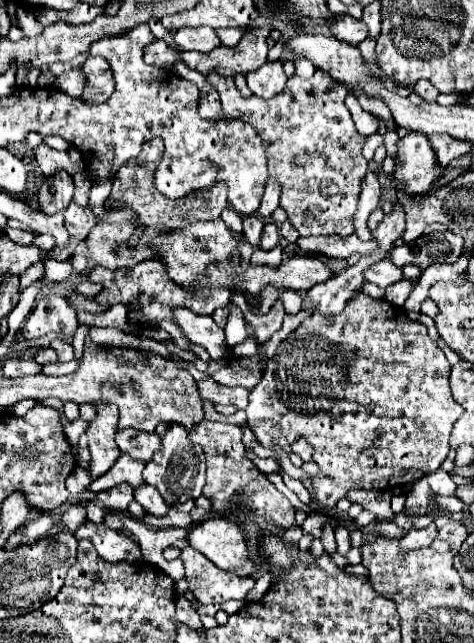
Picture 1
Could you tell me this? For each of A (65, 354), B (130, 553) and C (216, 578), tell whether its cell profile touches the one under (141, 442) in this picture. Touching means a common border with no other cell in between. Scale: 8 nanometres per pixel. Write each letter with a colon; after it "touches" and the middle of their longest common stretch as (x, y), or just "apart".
A: apart
B: apart
C: apart

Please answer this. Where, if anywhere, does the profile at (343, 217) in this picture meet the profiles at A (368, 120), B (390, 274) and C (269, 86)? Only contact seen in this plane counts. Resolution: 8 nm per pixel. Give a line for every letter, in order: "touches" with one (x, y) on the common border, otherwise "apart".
A: touches (351, 117)
B: apart
C: touches (275, 95)

